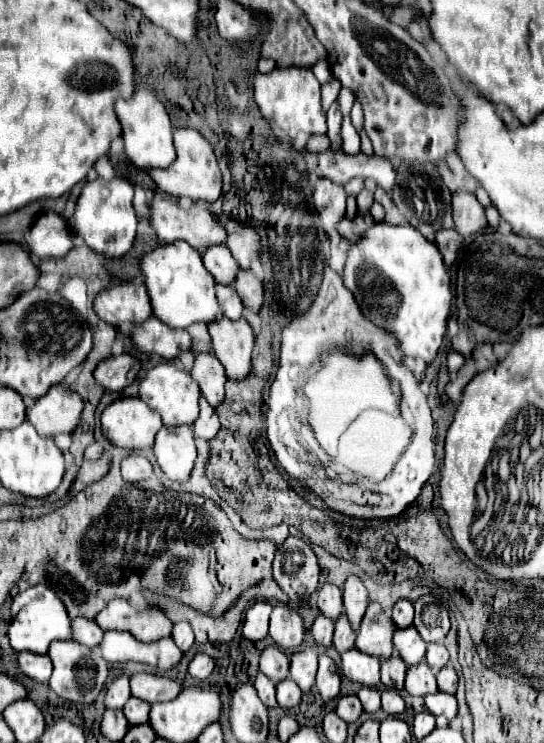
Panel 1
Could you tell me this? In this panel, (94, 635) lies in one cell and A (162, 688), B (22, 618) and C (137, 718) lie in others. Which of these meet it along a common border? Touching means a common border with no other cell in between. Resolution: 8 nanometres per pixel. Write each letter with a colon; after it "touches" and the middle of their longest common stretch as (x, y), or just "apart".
A: apart
B: touches (69, 629)
C: apart

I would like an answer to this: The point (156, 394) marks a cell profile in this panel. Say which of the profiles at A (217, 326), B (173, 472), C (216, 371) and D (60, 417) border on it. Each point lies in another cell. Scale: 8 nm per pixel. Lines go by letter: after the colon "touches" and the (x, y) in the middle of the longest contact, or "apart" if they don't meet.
A: apart
B: touches (177, 426)
C: touches (196, 382)
D: apart

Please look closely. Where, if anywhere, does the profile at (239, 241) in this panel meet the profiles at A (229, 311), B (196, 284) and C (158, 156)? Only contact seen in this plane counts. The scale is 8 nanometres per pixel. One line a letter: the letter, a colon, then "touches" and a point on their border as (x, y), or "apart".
A: apart
B: apart
C: apart

